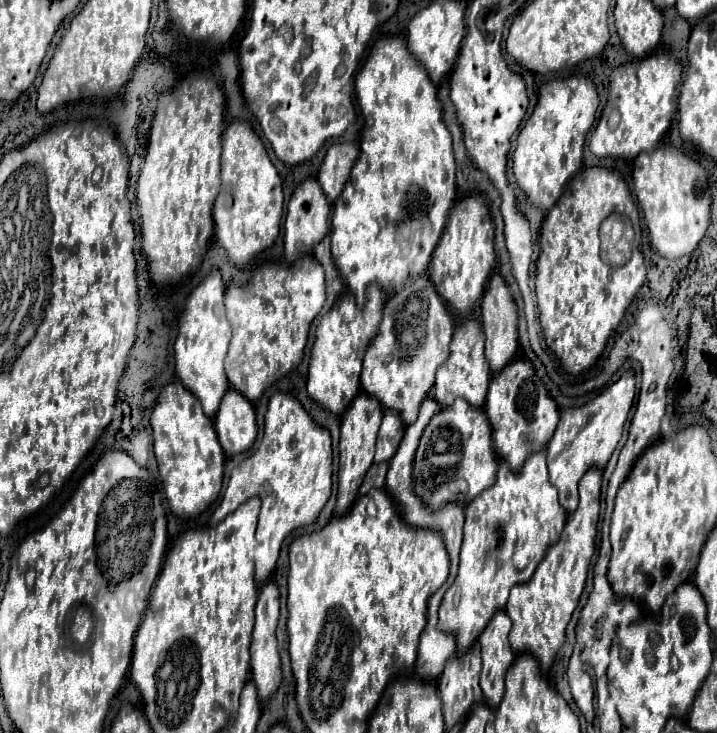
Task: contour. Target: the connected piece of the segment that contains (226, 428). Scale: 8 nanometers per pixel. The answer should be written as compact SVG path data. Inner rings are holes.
M226 392L216 414L214 428L226 456L236 456L250 450L258 434L254 406L240 396L240 392Z

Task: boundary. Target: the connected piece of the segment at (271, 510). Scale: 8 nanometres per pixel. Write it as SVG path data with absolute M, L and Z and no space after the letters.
M274 394L270 398L268 412L266 412L266 430L264 430L262 444L250 458L246 458L232 472L226 494L220 500L218 508L214 510L210 526L220 524L220 520L226 518L226 512L234 512L248 498L260 496L262 510L260 510L260 524L258 524L258 530L256 530L256 540L258 540L258 548L260 548L260 550L256 550L256 582L264 584L268 580L268 576L272 574L276 562L278 562L284 538L300 526L314 524L318 514L322 512L324 504L328 502L330 494L332 494L332 438L330 438L330 432L322 426L316 426L312 422L310 414L302 408L302 404L294 396Z

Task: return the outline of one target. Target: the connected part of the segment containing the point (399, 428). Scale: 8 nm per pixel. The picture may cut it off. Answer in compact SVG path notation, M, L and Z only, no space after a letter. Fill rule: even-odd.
M384 412L384 420L382 420L378 442L376 442L374 462L376 464L388 462L396 454L402 442L402 436L404 436L404 422L400 420L400 416L396 416L396 412Z

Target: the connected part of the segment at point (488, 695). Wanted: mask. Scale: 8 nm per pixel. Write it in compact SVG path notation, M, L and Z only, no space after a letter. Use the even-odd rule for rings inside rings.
M504 610L496 612L494 620L486 626L480 636L482 646L482 674L480 686L484 690L484 702L490 708L496 708L504 696L504 676L506 670L512 666L516 654L508 648L508 632L510 632L510 618Z

